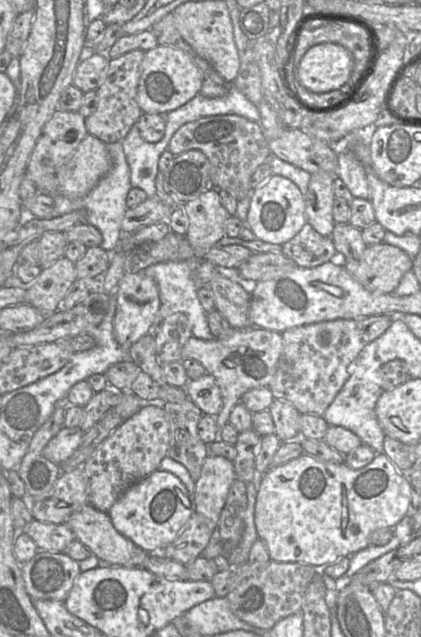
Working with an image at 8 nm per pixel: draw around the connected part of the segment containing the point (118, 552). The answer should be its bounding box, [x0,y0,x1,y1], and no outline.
[66,504,149,568]

